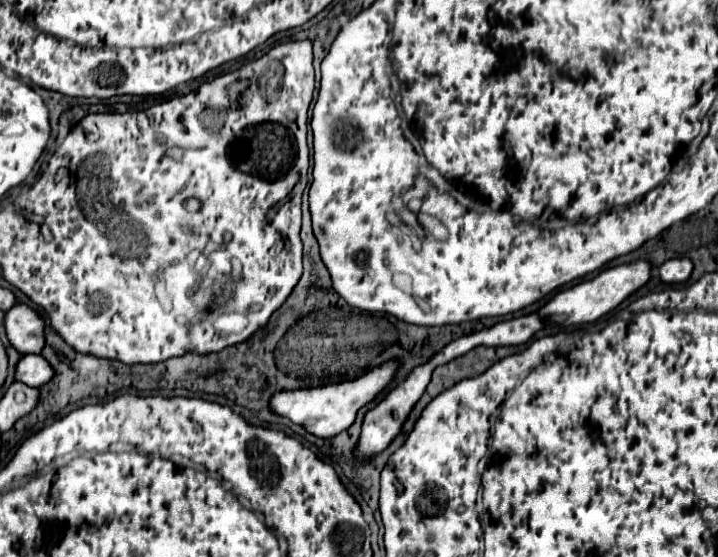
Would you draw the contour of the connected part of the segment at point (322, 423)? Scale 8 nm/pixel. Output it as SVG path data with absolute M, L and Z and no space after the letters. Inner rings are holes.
M392 359L352 381L338 381L338 383L326 383L326 385L318 385L318 387L280 391L270 397L270 409L272 409L272 413L286 417L292 423L302 425L314 437L330 439L330 437L346 431L356 421L358 409L362 409L364 405L374 401L378 397L378 393L382 393L394 381L398 369L400 369L400 359Z

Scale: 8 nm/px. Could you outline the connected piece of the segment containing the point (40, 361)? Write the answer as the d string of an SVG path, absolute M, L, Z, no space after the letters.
M24 355L16 367L16 381L30 387L42 387L54 377L52 365L42 355Z

